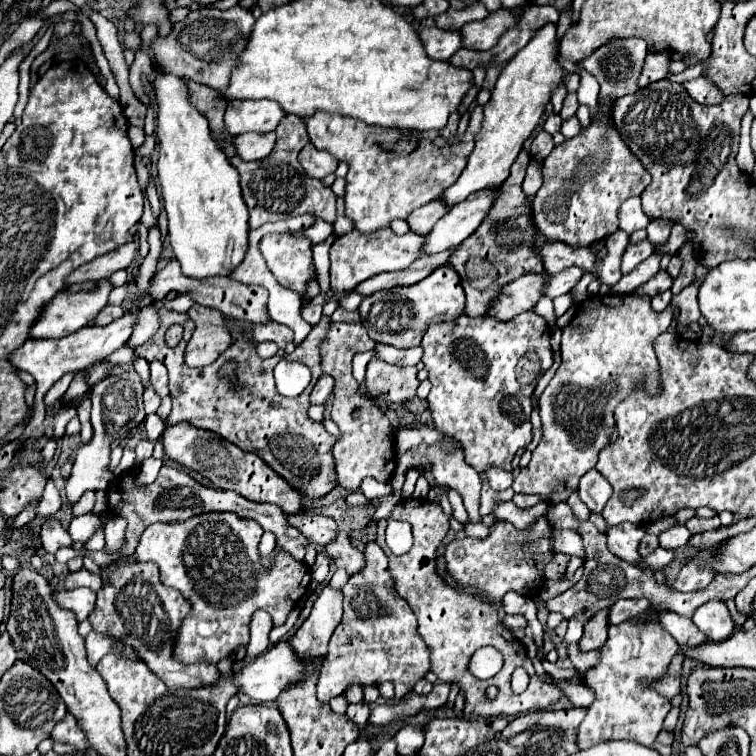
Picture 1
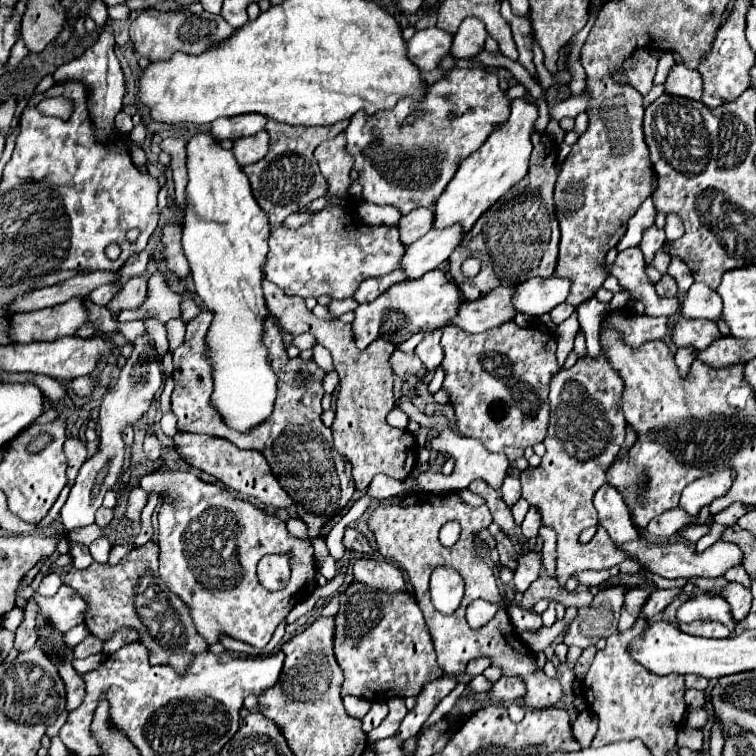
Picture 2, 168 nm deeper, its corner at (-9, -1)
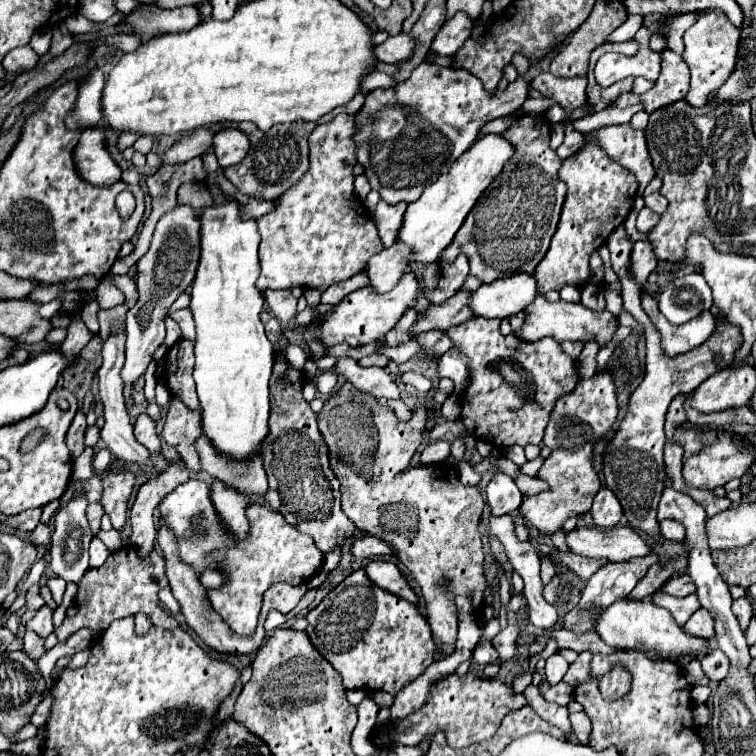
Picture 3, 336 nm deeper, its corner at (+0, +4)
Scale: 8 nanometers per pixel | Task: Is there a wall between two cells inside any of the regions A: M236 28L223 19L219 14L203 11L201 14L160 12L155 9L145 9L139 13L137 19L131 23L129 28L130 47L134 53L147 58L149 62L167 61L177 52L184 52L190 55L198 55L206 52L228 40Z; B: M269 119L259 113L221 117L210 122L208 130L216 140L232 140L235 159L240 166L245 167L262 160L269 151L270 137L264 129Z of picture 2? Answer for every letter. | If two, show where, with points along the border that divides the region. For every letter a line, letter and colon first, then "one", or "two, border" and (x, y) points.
A: one
B: two, border (264, 129), (248, 135), (233, 141)

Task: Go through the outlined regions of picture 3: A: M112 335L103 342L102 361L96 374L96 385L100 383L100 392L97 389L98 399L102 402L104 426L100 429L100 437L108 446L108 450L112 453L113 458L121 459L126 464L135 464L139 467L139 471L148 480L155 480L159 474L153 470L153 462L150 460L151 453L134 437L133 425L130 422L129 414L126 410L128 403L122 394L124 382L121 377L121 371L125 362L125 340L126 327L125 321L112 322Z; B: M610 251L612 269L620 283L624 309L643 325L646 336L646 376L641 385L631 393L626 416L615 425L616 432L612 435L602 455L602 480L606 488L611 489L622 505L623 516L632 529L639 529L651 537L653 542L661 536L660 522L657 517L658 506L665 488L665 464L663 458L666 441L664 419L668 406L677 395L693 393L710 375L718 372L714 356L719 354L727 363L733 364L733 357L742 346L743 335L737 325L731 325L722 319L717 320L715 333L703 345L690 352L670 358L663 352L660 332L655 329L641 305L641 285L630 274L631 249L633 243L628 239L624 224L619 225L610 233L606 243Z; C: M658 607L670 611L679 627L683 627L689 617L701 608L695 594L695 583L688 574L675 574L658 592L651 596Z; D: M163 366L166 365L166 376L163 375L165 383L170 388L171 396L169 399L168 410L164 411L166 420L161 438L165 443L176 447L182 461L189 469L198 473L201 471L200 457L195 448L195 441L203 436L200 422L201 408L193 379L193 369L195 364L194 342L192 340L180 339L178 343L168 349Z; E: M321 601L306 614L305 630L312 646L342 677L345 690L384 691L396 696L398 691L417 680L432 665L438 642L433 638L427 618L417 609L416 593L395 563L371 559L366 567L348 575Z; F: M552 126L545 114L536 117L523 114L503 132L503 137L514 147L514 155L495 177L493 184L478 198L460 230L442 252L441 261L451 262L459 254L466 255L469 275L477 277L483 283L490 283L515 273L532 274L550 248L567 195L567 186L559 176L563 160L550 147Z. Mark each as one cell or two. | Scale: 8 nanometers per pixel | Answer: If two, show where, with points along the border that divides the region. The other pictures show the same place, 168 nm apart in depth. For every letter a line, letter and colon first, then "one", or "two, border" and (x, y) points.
A: one
B: one
C: two, border (659, 590), (675, 596), (694, 594)
D: two, border (172, 392), (184, 404), (199, 413)
E: two, border (364, 567), (365, 574), (375, 584), (416, 605)
F: one

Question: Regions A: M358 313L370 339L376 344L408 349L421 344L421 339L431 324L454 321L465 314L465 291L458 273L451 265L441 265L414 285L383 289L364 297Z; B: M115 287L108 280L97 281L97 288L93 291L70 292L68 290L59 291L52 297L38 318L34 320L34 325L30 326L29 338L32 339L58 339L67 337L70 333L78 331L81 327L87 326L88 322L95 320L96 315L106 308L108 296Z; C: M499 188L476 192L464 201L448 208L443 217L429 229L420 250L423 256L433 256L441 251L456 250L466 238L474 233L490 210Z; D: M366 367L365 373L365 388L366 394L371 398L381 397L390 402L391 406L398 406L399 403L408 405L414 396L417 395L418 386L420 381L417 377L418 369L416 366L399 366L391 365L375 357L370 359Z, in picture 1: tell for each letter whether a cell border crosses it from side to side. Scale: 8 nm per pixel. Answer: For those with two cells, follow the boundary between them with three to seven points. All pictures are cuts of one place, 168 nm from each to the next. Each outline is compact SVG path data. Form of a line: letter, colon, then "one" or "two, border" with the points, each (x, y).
A: one
B: one
C: one
D: one

